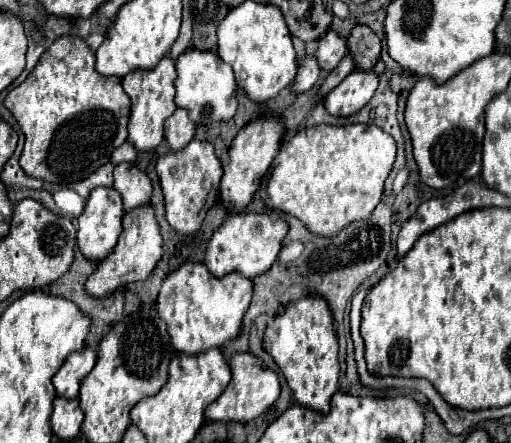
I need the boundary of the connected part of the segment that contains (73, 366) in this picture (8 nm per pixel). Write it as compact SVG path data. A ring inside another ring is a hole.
M91 348L71 354L65 360L65 364L59 368L59 372L53 376L53 386L57 390L57 396L75 400L79 394L81 380L85 378L87 372L91 372L93 366L95 366L95 352Z

